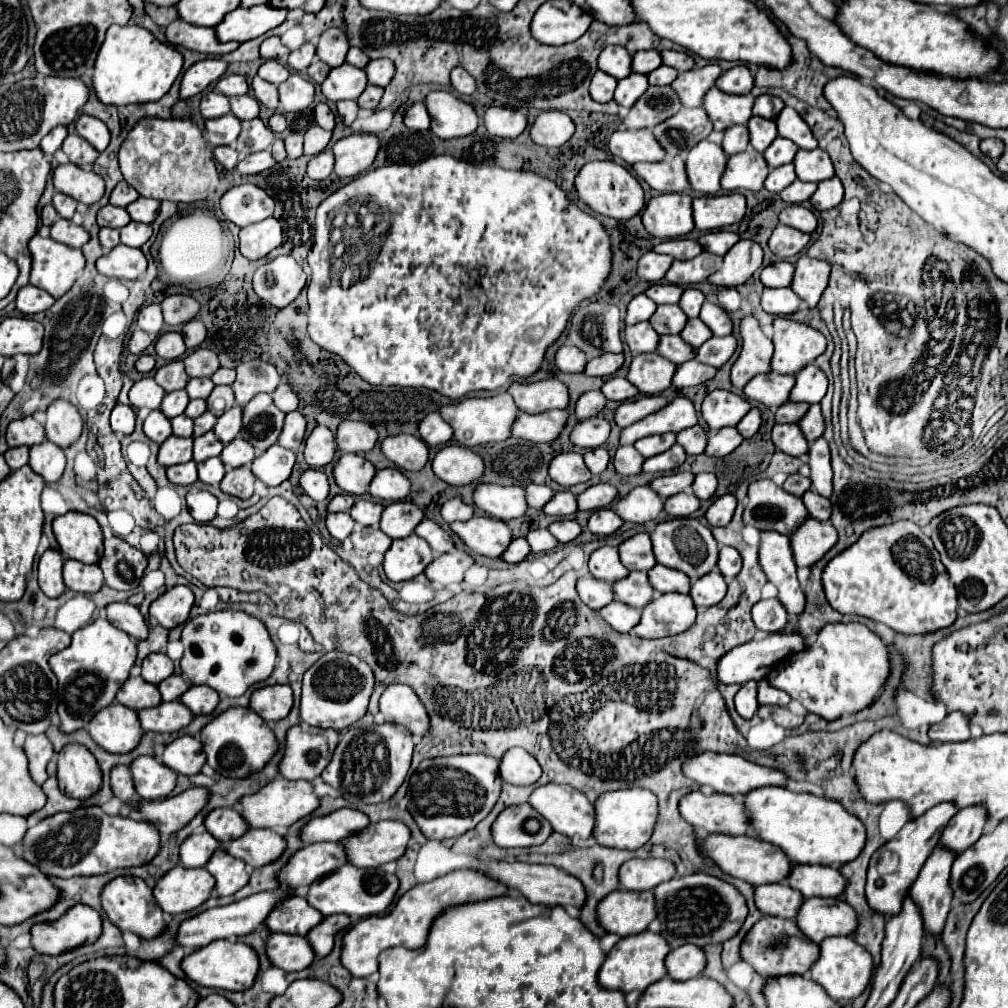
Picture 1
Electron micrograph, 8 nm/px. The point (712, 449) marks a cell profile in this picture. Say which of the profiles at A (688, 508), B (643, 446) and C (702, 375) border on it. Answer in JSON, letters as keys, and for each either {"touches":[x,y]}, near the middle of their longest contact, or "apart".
{"A":"apart","B":"apart","C":"apart"}

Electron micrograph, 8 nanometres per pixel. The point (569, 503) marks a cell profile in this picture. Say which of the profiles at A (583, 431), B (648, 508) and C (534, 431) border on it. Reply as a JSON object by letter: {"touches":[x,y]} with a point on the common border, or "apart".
{"A":"apart","B":"apart","C":"apart"}

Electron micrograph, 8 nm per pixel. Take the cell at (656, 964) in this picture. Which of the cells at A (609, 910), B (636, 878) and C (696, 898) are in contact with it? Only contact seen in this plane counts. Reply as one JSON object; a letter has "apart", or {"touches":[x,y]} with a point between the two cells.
{"A":{"touches":[634,933]},"B":"apart","C":{"touches":[666,941]}}

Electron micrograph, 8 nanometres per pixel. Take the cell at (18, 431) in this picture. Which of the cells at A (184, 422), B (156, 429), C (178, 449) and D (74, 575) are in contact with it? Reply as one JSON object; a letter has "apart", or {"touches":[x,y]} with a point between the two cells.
{"A":"apart","B":"apart","C":"apart","D":"apart"}

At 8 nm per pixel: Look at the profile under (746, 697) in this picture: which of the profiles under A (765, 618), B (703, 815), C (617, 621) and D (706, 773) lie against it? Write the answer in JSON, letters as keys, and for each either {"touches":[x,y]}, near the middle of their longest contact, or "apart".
{"A":"apart","B":"apart","C":"apart","D":"apart"}

